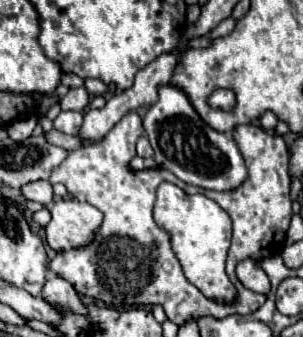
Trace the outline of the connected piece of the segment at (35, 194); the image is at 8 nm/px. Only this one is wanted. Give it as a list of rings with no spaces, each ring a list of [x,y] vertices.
[[[36,180],[36,182],[28,182],[20,188],[22,196],[26,200],[34,200],[34,202],[40,202],[40,204],[50,204],[52,202],[52,184],[48,180]]]

